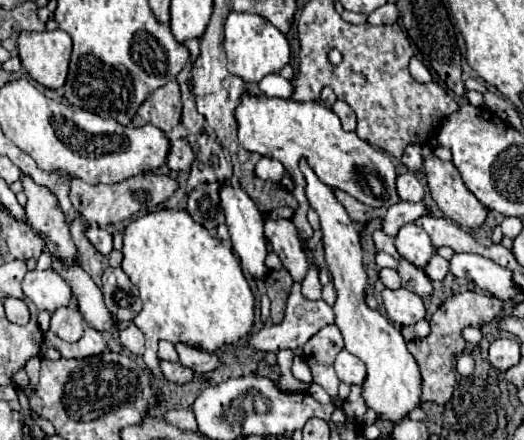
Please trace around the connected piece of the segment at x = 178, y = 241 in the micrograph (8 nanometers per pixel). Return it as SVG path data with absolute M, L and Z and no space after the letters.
M163 208L159 212L149 212L137 220L133 220L123 234L123 272L131 278L131 282L139 288L143 310L129 322L120 322L119 331L134 324L145 334L145 354L143 362L153 372L155 378L159 372L157 356L158 342L167 340L174 344L183 343L199 346L209 352L221 350L225 344L237 344L245 336L249 336L253 326L253 304L255 298L251 288L241 272L241 264L231 248L223 246L219 238L213 238L201 224L197 224L187 210L169 210Z

